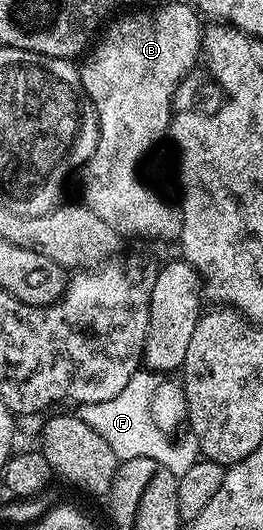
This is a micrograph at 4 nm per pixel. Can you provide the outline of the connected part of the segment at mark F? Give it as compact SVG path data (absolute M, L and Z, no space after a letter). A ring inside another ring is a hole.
M140 369L111 400L81 404L78 416L85 424L91 425L104 441L107 441L121 462L134 458L154 459L178 478L197 462L200 454L197 441L191 433L186 433L184 437L174 441L168 439L169 434L152 421L151 403L161 380L159 372Z

